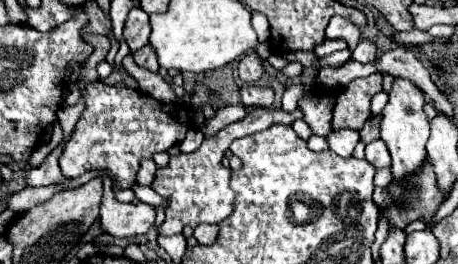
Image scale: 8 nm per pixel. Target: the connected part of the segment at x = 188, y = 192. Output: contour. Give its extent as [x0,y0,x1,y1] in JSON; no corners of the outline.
[152,109,302,235]

